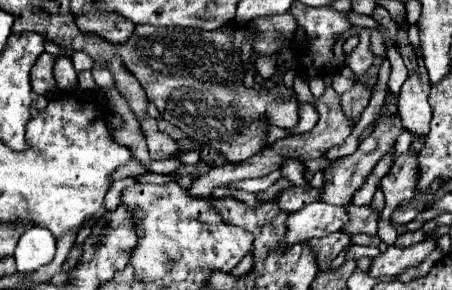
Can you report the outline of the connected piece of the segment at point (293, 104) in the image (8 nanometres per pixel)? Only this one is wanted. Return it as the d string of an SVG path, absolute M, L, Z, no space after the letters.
M292 98L288 104L272 104L268 108L268 122L280 128L292 128L298 122L298 102Z

